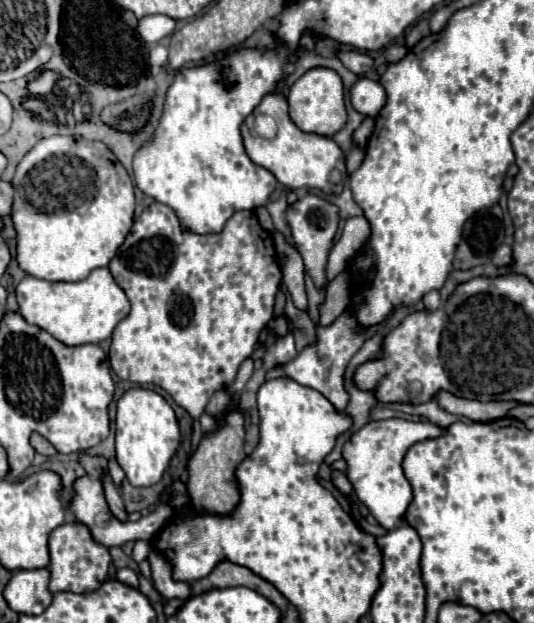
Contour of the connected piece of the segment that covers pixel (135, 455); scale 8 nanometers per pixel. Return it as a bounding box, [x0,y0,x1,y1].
[115,388,181,486]

